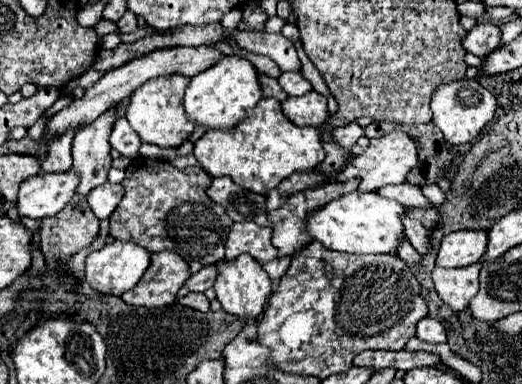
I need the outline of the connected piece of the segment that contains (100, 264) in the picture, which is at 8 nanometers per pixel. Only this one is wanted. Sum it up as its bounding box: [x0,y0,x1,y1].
[86,242,150,296]

